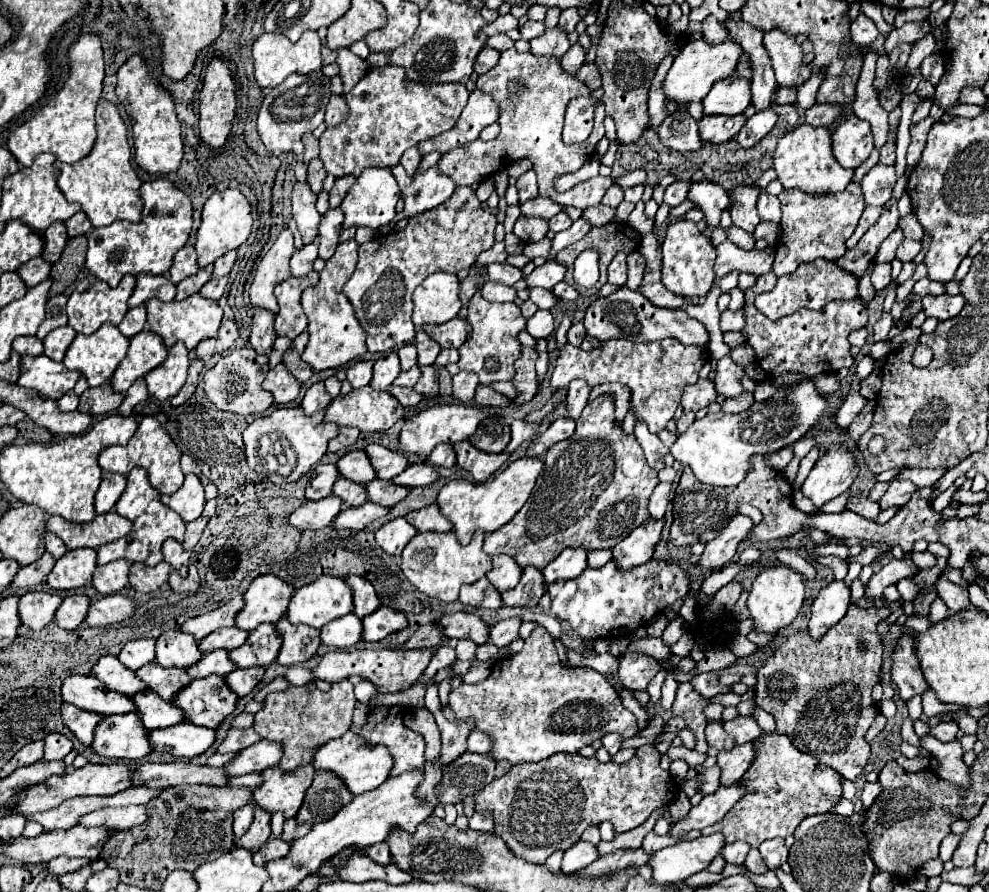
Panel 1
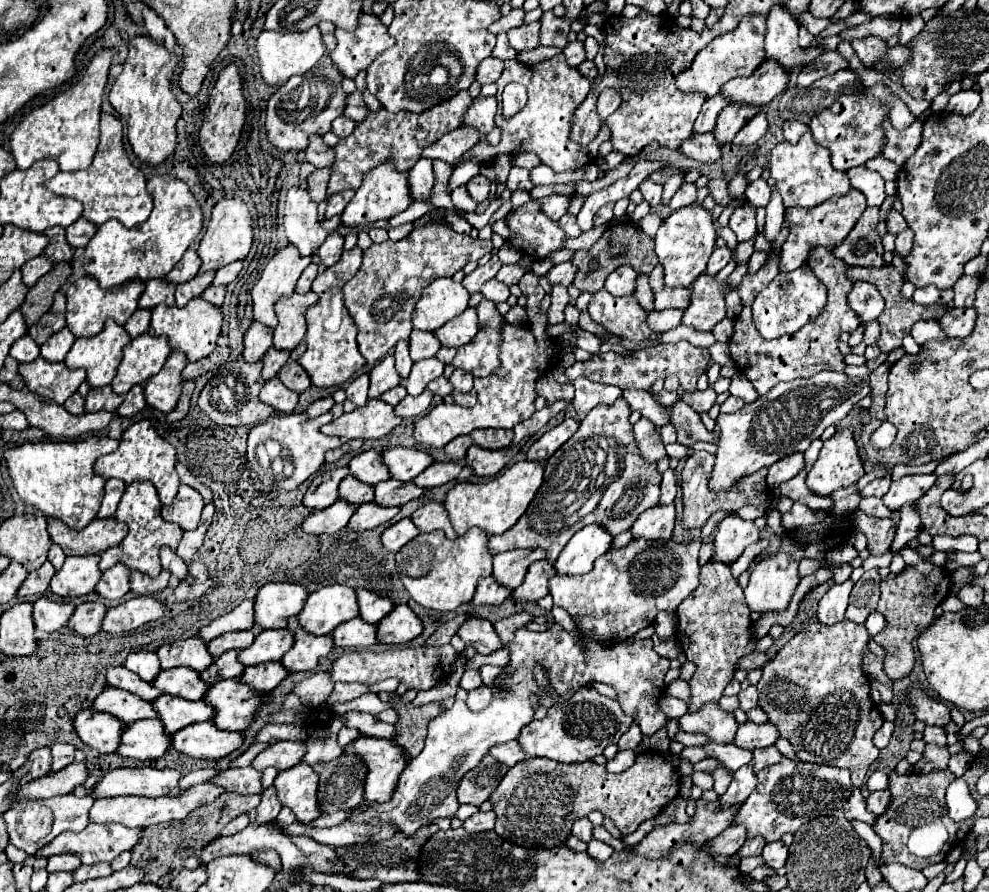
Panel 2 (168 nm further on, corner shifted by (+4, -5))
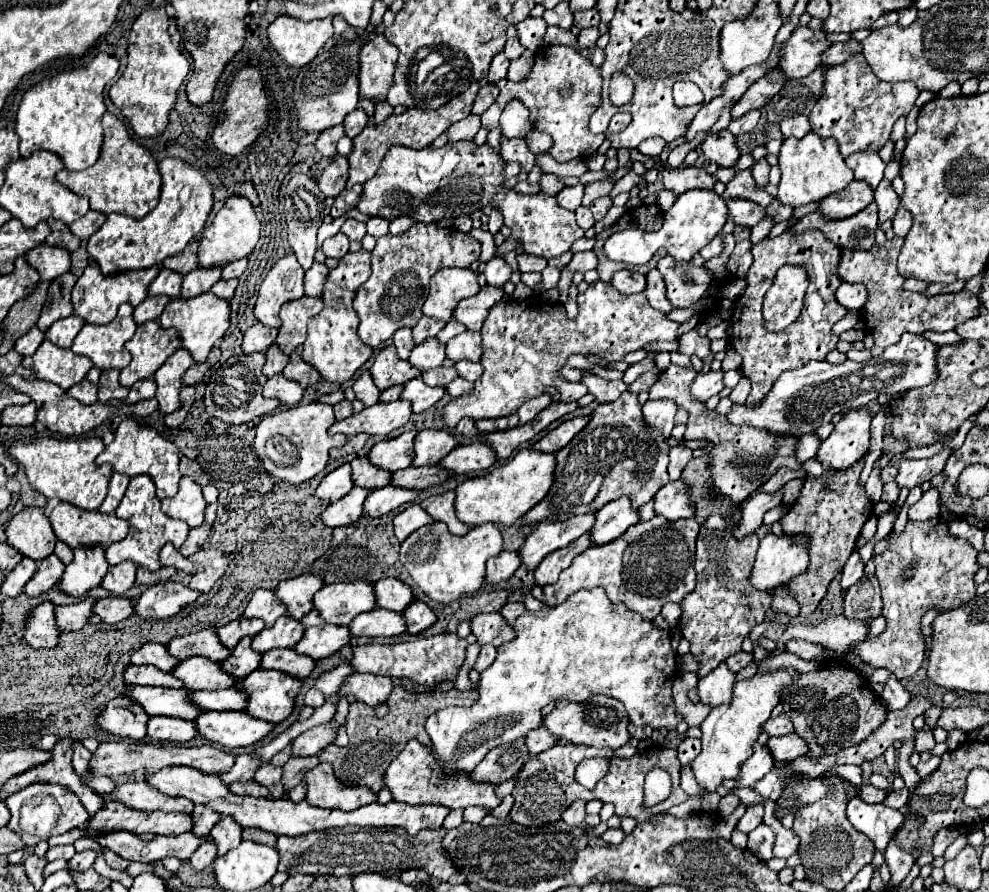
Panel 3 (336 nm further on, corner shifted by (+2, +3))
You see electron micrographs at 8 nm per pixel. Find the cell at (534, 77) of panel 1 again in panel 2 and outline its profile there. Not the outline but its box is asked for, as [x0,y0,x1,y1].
[462,54,608,172]

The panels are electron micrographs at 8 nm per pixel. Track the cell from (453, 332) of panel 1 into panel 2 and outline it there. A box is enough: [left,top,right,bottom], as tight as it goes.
[434,306,478,348]

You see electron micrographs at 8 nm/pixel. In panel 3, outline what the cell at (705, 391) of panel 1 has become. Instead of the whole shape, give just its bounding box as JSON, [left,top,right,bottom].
[690,372,724,402]

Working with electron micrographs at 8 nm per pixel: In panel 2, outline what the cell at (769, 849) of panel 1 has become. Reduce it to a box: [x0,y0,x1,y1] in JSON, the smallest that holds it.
[762,840,788,870]

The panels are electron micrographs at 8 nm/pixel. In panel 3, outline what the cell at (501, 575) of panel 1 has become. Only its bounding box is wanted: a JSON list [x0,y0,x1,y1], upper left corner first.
[518,514,594,570]

